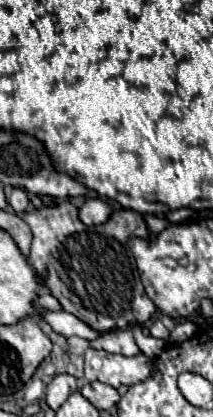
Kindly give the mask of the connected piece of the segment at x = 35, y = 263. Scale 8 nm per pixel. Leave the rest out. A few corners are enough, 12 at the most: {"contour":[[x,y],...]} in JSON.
{"contour":[[65,201],[31,209],[27,261],[99,333],[145,325],[129,237],[141,213],[87,227]]}

